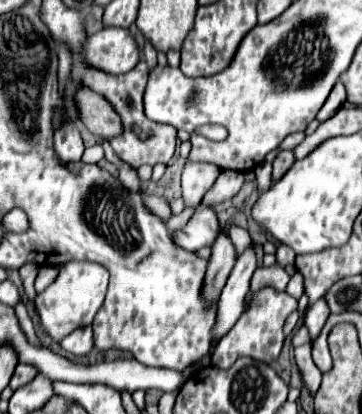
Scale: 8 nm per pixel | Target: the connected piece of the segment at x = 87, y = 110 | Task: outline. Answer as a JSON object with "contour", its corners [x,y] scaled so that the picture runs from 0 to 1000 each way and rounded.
{"contour":[[[238,208],[210,213],[210,256],[227,300],[260,324],[287,338],[304,338],[337,319],[331,280],[315,271],[315,261],[282,237],[276,227],[249,222]]]}

